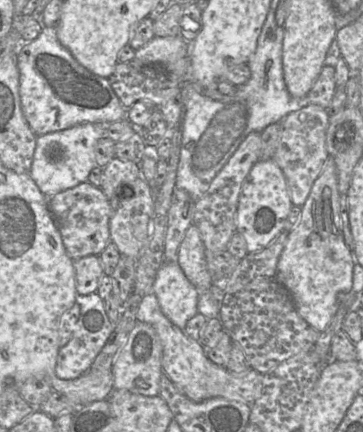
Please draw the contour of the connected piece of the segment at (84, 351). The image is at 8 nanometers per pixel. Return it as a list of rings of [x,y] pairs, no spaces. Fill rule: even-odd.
[[[97,292],[77,295],[76,303],[80,306],[80,317],[70,341],[60,347],[57,356],[55,374],[63,380],[76,379],[88,372],[113,331],[114,323],[110,321],[106,313],[104,299]]]

